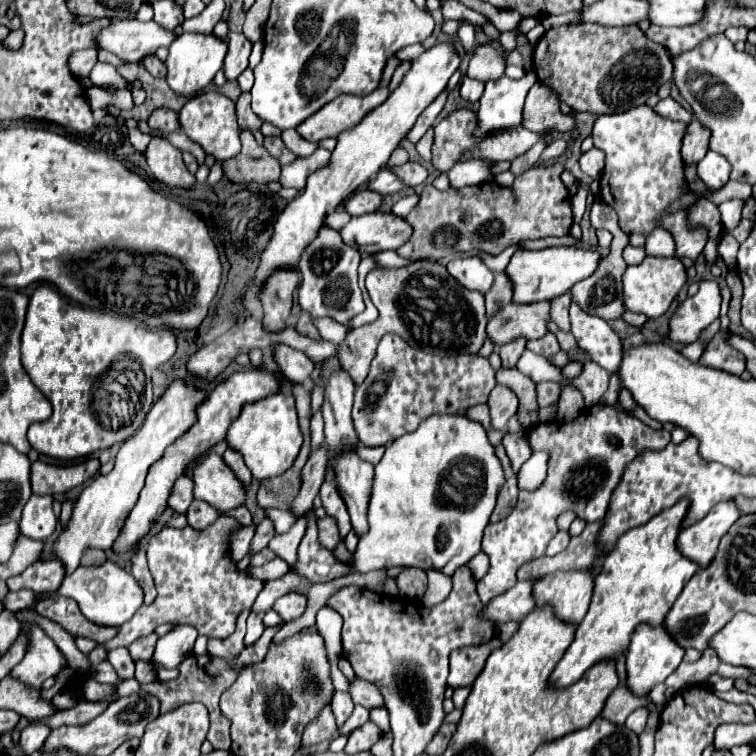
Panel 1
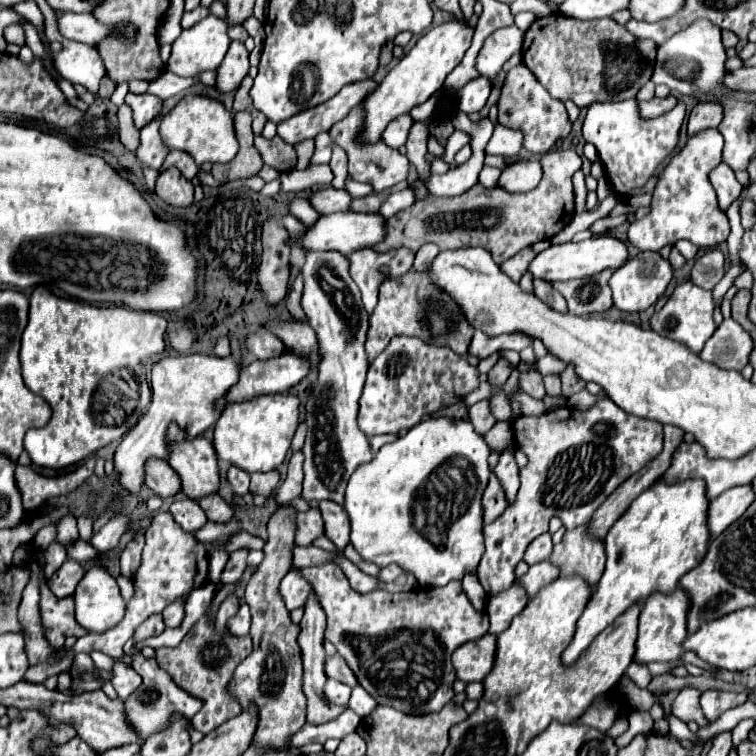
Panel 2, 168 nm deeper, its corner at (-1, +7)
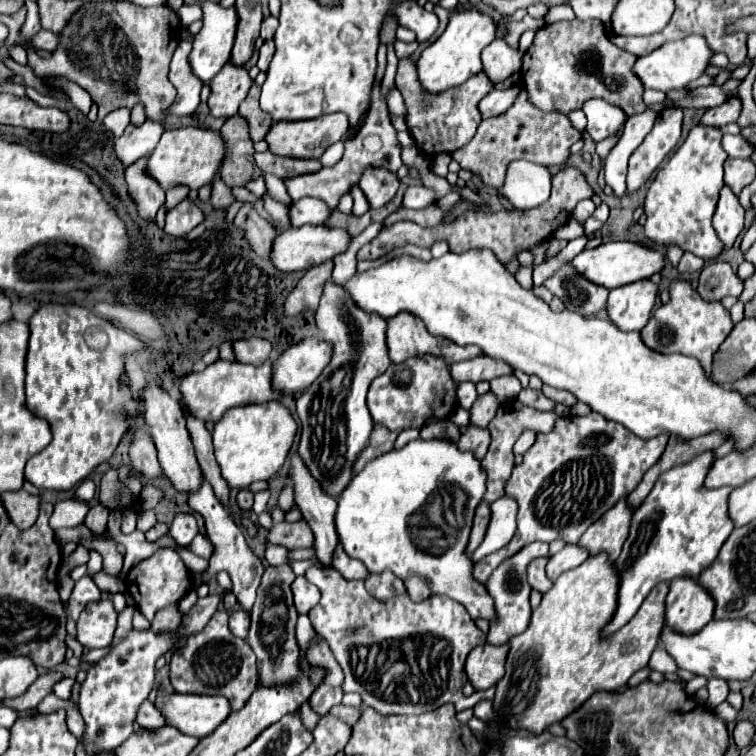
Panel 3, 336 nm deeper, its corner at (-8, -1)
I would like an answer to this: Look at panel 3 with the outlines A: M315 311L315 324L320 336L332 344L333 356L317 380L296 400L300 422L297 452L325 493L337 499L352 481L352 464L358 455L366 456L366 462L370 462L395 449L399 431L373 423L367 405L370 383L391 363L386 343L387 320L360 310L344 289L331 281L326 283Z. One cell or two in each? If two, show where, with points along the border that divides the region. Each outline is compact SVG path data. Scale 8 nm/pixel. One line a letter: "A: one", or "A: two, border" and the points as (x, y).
A: two, border (373, 423), (368, 434), (367, 444), (359, 454)

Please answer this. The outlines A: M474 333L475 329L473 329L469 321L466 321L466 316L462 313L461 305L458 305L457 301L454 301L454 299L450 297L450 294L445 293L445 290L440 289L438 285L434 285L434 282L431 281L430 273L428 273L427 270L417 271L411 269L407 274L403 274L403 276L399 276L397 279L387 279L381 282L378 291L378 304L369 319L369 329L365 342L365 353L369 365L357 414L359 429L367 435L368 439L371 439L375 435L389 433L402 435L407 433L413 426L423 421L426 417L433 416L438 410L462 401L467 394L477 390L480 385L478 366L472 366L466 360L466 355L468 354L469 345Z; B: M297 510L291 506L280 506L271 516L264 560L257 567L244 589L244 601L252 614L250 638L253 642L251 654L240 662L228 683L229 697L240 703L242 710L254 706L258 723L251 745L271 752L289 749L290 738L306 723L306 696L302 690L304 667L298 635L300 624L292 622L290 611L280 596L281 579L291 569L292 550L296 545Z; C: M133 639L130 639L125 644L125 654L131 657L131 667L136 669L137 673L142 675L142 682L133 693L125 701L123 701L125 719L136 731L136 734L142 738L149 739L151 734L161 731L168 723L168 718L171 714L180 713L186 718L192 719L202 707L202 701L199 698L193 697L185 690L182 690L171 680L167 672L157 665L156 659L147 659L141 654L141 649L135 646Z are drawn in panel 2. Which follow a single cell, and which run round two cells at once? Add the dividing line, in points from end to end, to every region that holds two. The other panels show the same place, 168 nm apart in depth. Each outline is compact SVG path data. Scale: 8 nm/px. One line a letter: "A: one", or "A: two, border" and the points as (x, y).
A: two, border (465, 357), (446, 345), (434, 345), (419, 337), (398, 334), (369, 364)
B: one
C: one

